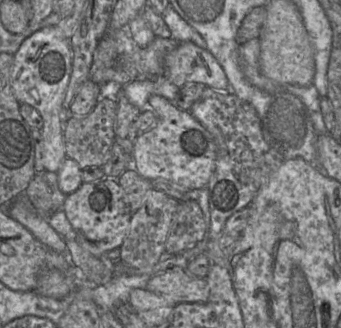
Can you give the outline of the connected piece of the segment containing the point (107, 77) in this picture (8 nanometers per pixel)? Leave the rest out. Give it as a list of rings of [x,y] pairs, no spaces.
[[[127,27],[108,30],[100,39],[90,68],[90,79],[97,84],[116,82],[125,85],[145,78],[142,73],[164,75],[164,58],[181,42],[172,38],[156,37],[145,47],[140,47],[130,36]]]

